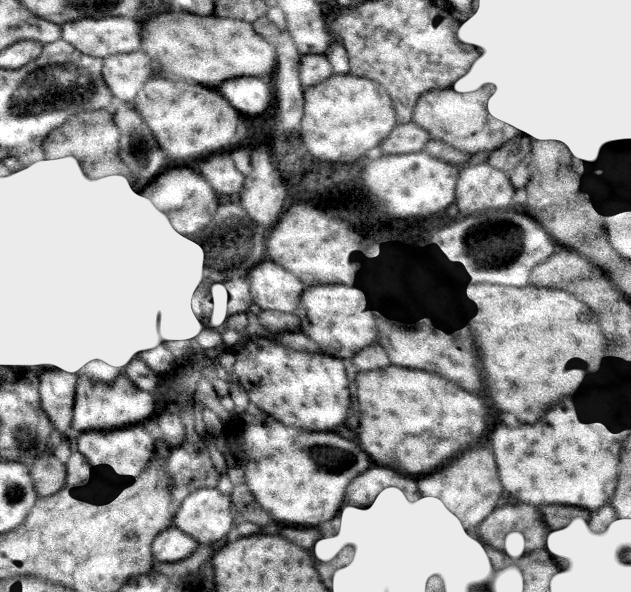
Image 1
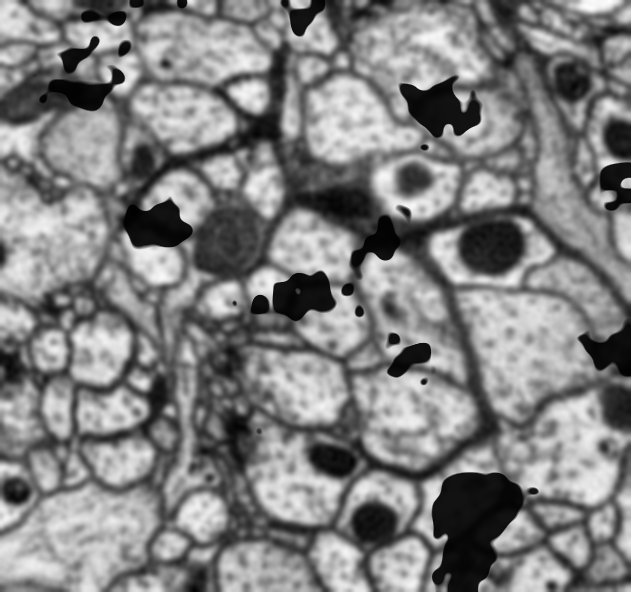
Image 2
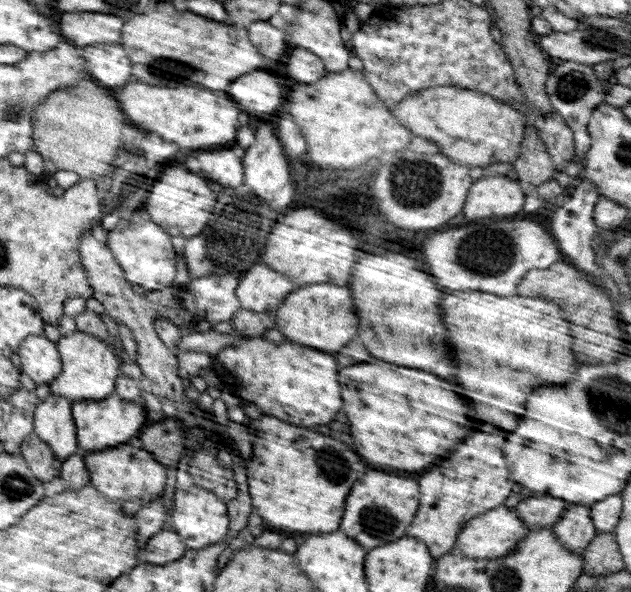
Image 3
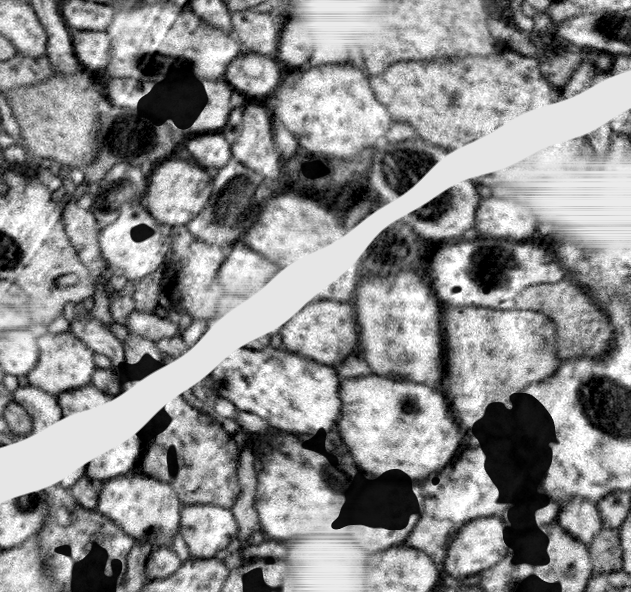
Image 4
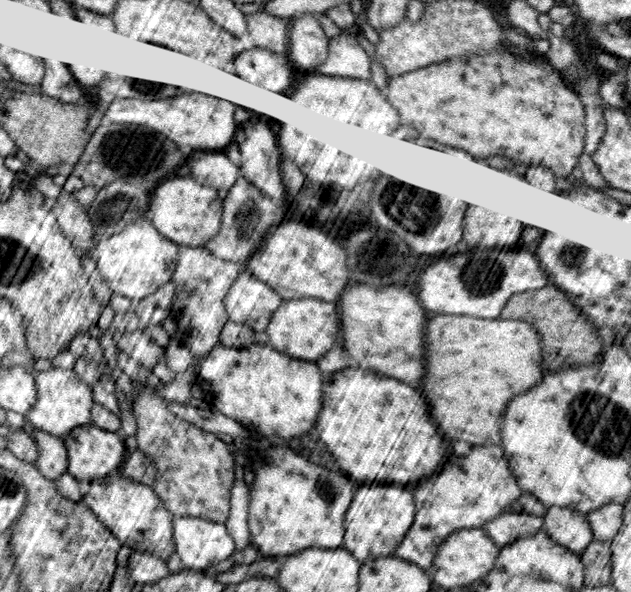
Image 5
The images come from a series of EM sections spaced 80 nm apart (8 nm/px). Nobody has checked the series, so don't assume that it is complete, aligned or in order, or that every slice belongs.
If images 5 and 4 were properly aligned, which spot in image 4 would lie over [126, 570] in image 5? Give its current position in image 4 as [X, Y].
[138, 572]

